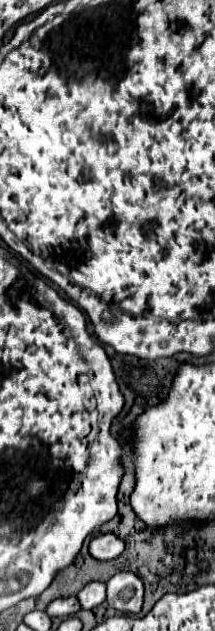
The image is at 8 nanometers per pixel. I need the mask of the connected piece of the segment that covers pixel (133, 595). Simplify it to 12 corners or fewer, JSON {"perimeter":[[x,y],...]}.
{"perimeter":[[119,570],[107,582],[107,602],[125,614],[143,606],[143,582]]}

